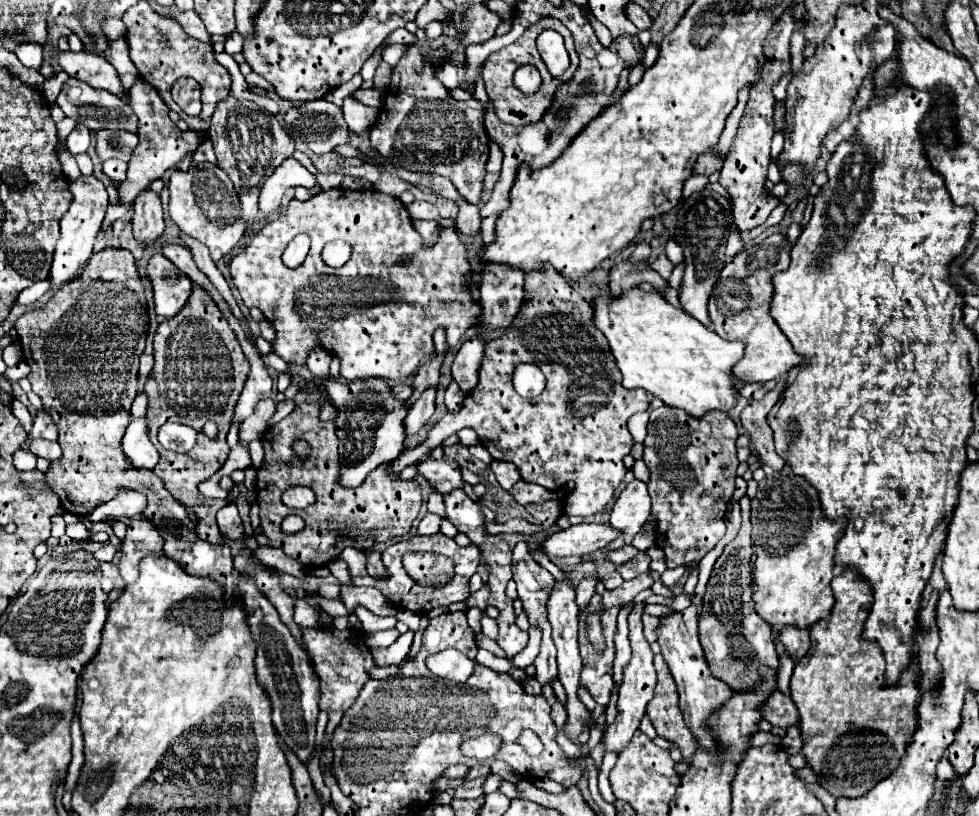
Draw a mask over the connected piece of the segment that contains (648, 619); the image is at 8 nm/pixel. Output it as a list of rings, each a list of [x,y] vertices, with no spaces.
[[[644,613],[642,616],[643,633],[647,641],[651,644],[657,640],[655,629],[658,626],[658,619],[656,616],[651,616]]]

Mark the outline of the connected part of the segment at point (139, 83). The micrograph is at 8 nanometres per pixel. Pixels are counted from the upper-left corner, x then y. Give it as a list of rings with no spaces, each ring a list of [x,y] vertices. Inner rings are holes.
[[[138,77],[136,83],[132,85],[130,95],[128,95],[128,105],[132,105],[132,111],[138,117],[138,139],[140,139],[140,143],[138,143],[138,147],[134,149],[134,153],[128,161],[126,181],[122,181],[116,189],[118,191],[118,205],[132,205],[132,201],[138,197],[138,193],[142,189],[146,189],[152,181],[160,179],[166,169],[174,169],[180,163],[180,159],[186,153],[194,153],[196,145],[200,143],[200,133],[196,133],[196,131],[180,133],[178,131],[178,127],[168,117],[170,109],[160,99],[156,89],[152,89],[152,85],[148,85],[142,77]]]

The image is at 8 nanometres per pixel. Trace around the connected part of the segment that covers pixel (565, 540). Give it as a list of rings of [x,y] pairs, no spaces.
[[[580,523],[548,535],[548,539],[542,541],[536,551],[548,557],[568,557],[568,555],[582,557],[594,553],[596,549],[604,549],[618,535],[620,531],[612,529],[610,525]]]

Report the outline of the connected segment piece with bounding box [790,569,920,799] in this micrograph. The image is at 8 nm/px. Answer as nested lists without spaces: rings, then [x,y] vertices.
[[[852,569],[842,571],[832,581],[834,591],[834,609],[832,613],[820,621],[820,625],[810,629],[810,649],[808,653],[796,661],[792,679],[790,679],[790,691],[792,701],[798,709],[798,727],[800,737],[804,739],[802,753],[808,761],[808,765],[816,771],[820,785],[834,797],[862,797],[872,789],[872,785],[878,785],[894,773],[896,765],[900,765],[900,759],[906,753],[908,741],[912,739],[912,733],[916,731],[916,703],[920,701],[918,693],[918,667],[912,665],[902,675],[902,685],[892,687],[880,687],[884,685],[884,657],[882,651],[864,641],[860,637],[864,619],[868,617],[868,611],[872,607],[872,589],[864,581],[860,581],[860,575]]]

